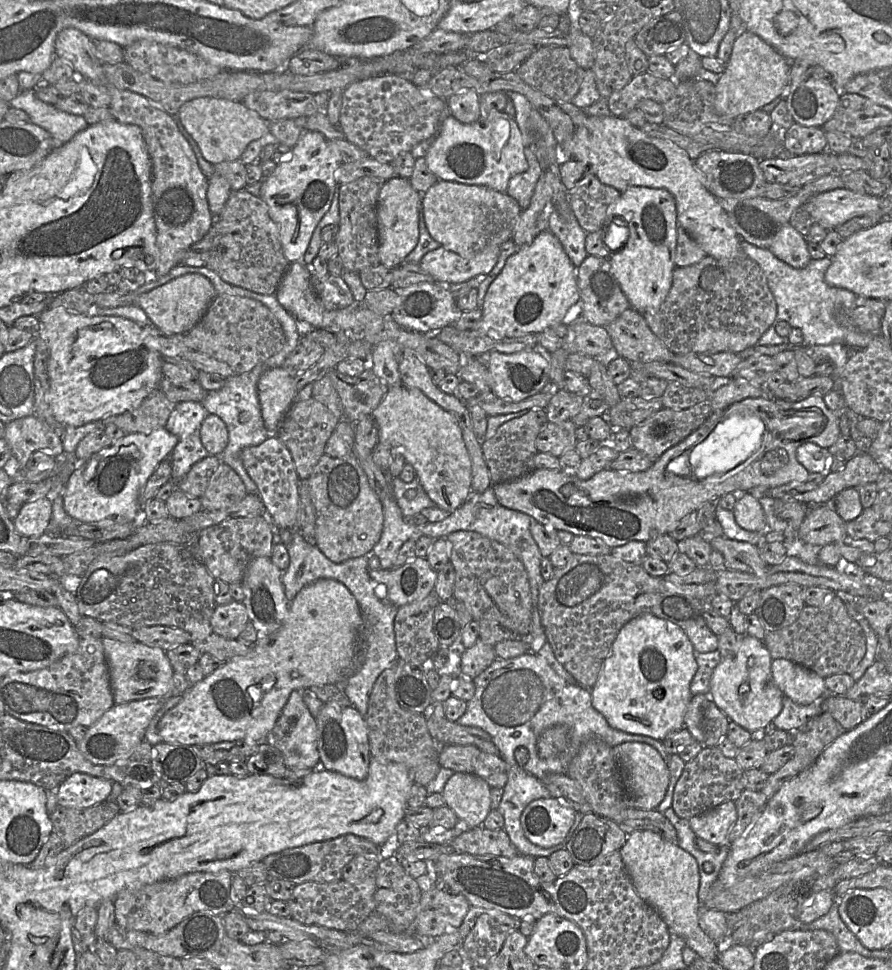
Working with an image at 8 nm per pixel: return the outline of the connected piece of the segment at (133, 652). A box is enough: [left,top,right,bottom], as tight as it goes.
[102,637,174,704]

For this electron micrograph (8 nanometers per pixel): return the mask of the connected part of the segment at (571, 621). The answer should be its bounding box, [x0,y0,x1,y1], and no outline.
[538,553,708,688]

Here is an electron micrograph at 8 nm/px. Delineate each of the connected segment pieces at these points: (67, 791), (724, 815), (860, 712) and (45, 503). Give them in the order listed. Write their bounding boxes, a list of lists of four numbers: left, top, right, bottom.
[[55,773,112,808],[689,801,737,845],[822,694,868,730],[13,497,52,538]]

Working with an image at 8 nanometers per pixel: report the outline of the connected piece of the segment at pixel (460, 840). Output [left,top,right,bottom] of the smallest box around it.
[449,826,518,858]

